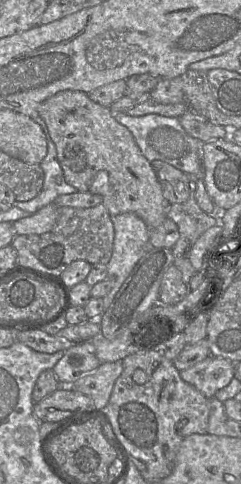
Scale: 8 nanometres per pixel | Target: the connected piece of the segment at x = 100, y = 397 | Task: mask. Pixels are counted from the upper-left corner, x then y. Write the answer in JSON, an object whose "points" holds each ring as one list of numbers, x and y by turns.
{"points":[[120,360,115,362,101,363,96,370,77,379,73,383,73,390,88,396,92,400,95,408,104,409,109,401,114,383,121,375,122,371,123,365]]}

